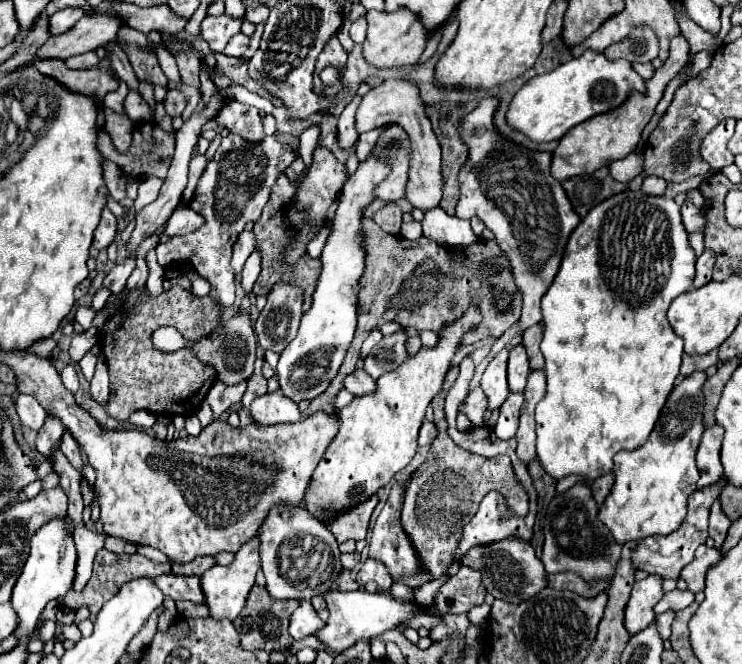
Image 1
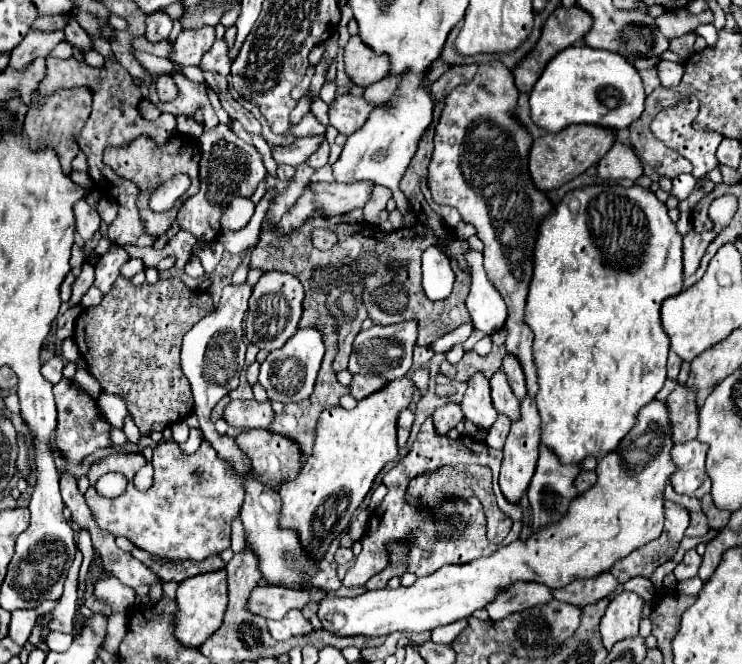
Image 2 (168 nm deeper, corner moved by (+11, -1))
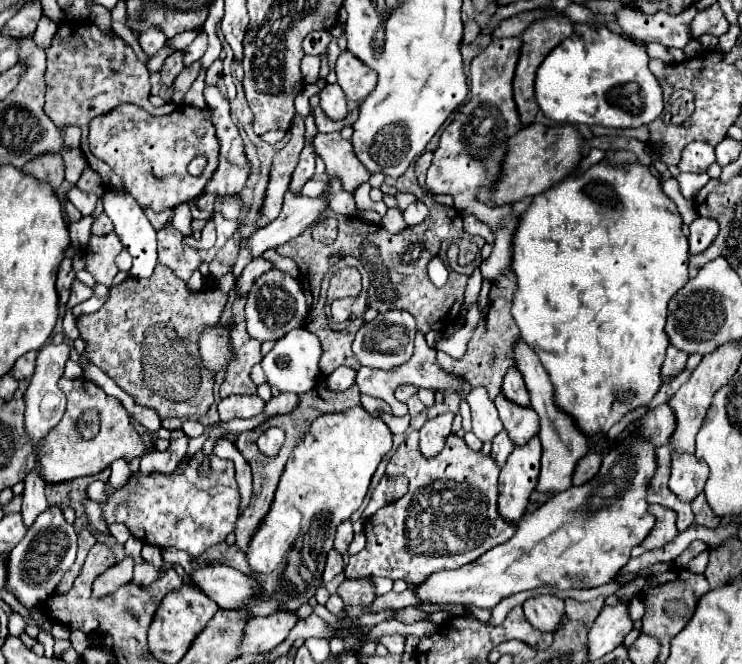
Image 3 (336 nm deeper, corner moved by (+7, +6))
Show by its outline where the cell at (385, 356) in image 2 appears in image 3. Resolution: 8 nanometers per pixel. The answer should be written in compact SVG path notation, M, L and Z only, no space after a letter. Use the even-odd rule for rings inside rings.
M388 311L380 313L374 321L364 323L360 331L356 333L352 351L356 359L366 367L376 369L392 369L400 363L406 363L412 357L414 351L414 339L416 339L416 319L408 311Z

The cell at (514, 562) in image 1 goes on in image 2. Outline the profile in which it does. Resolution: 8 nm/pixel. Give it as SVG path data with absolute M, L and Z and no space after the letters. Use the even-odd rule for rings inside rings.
M516 582L516 586L498 594L498 598L486 606L490 620L502 620L508 614L524 612L536 606L544 606L552 600L552 592L538 582Z

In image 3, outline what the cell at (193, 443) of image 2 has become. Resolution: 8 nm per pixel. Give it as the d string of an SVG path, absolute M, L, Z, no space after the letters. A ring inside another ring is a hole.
M178 437L170 441L170 447L166 451L156 451L152 455L144 455L140 461L142 473L172 473L178 463L184 459L184 453L188 453L188 437Z

